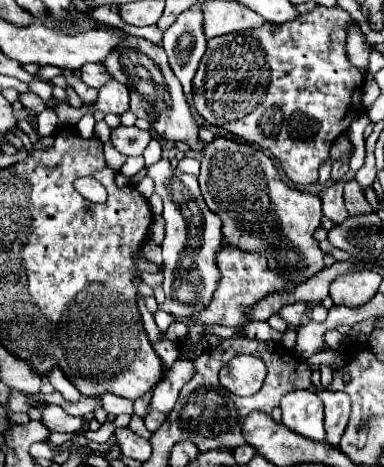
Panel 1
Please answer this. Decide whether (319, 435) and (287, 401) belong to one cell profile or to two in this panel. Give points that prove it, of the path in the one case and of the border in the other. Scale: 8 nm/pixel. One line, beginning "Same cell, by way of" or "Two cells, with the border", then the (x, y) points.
Same cell, by way of (299, 418)

